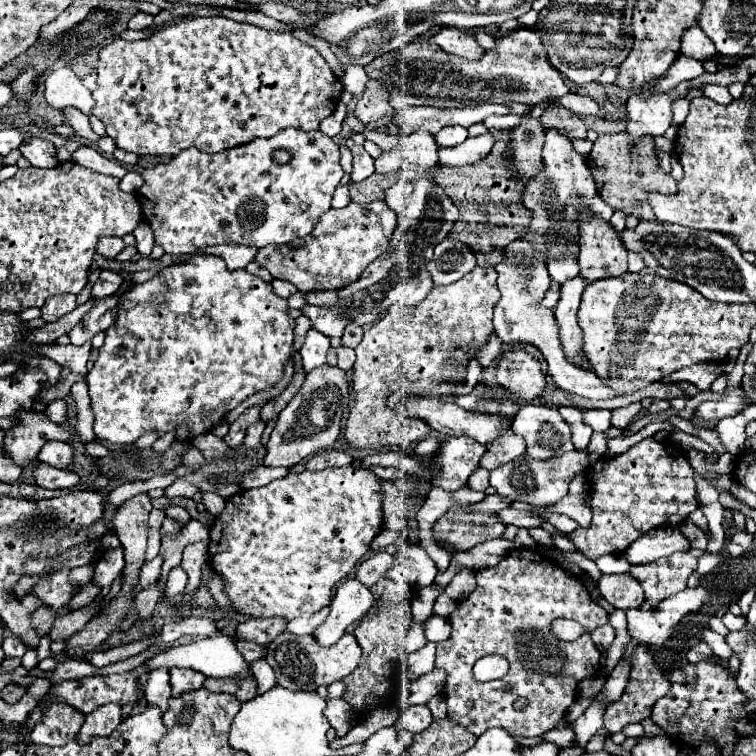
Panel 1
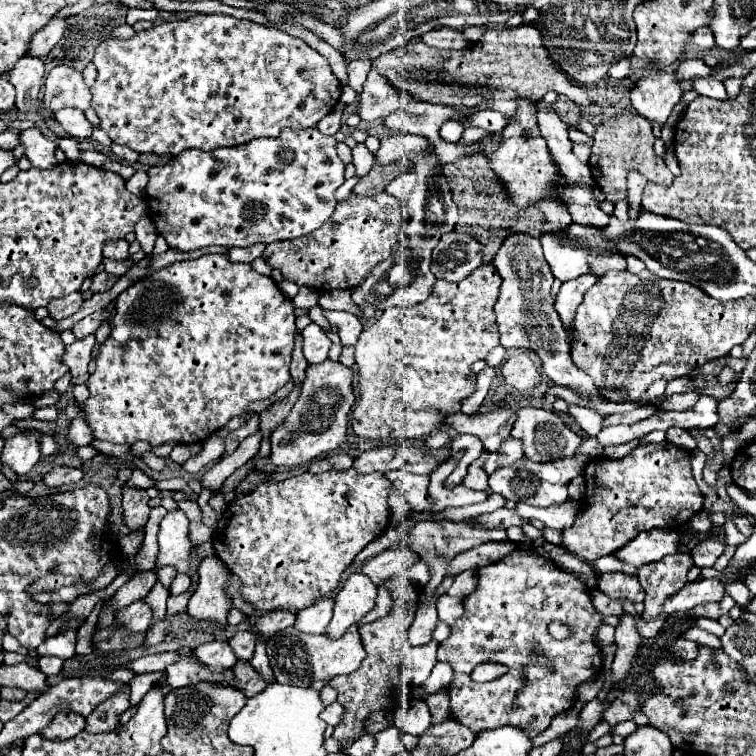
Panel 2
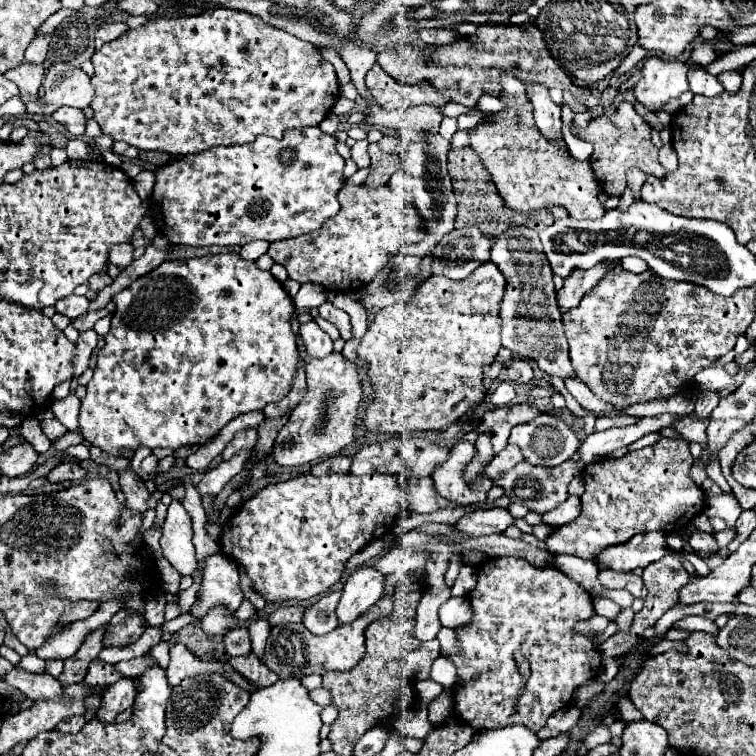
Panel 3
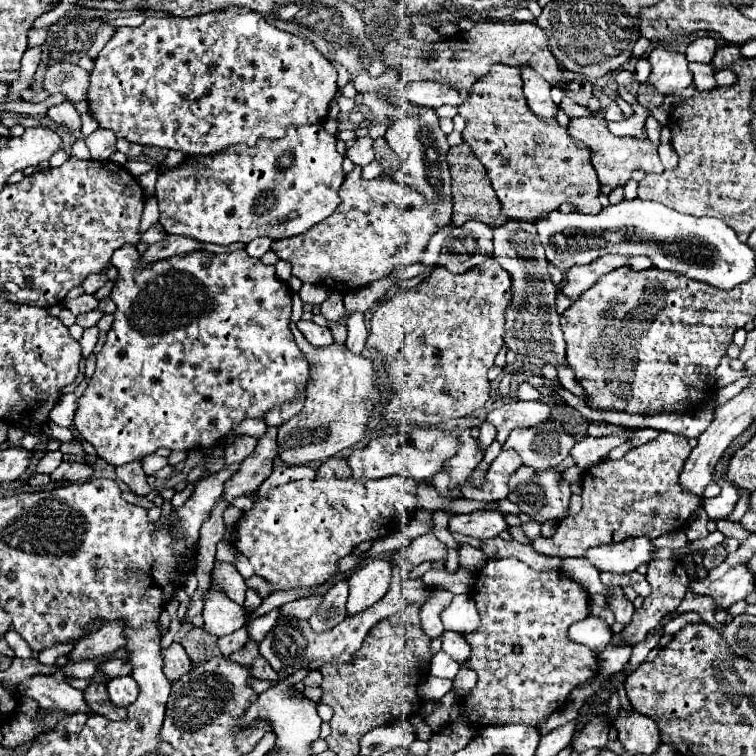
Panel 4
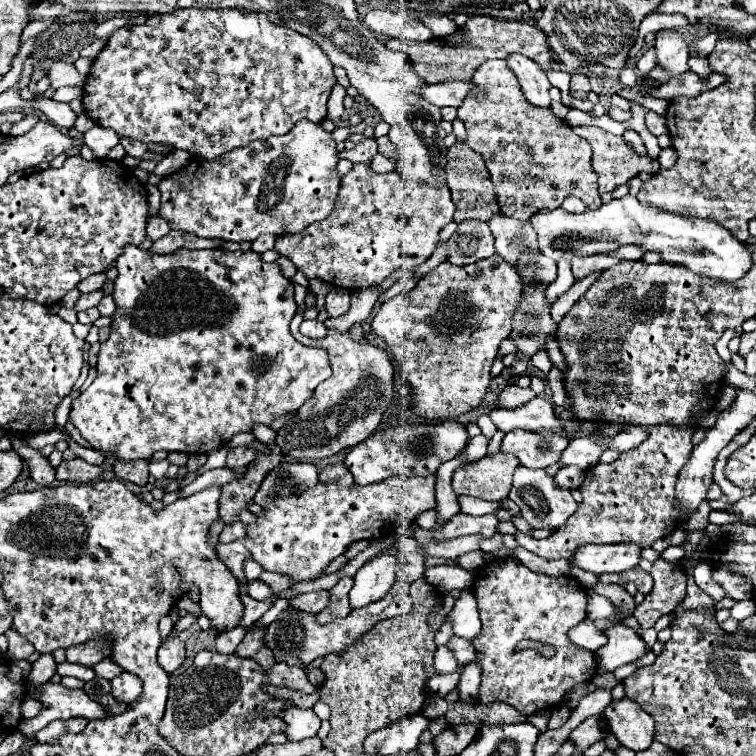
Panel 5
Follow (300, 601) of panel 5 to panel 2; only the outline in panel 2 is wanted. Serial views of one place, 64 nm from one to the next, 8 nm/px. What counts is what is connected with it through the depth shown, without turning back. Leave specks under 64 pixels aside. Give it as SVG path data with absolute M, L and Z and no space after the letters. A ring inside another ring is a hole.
M278 610L278 612L266 612L258 622L254 622L252 630L260 632L262 636L270 638L272 634L292 626L296 622L296 614L292 612L284 612L284 610Z

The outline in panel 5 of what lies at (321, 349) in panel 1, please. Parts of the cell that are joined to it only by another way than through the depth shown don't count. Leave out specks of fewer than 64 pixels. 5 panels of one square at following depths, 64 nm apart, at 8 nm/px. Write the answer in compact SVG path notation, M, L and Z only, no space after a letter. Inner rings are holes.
M304 320L300 326L300 332L310 338L324 338L326 336L326 326L320 320Z

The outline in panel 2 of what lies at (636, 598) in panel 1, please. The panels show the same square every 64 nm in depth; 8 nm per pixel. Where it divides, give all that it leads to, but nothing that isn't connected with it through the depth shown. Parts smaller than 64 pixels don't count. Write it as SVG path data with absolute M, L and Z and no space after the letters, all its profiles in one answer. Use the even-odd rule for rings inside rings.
M622 572L598 574L598 588L612 600L618 598L628 598L632 602L644 600L644 590L634 574L622 574Z

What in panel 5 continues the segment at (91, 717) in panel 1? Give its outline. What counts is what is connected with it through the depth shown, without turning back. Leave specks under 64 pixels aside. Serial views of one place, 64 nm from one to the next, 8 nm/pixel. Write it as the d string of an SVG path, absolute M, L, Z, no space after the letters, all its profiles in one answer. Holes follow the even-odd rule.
M122 672L120 676L112 678L110 684L112 684L112 694L114 694L114 698L120 700L120 702L128 702L128 704L130 704L130 702L134 702L134 700L140 696L140 692L142 692L140 678L134 676L134 674L130 674L130 672Z

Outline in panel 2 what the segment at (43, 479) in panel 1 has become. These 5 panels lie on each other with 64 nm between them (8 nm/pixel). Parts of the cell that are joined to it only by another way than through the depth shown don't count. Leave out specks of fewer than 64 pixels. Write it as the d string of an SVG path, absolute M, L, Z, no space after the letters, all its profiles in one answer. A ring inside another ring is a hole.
M54 466L54 468L44 476L44 482L46 482L46 486L62 486L62 484L80 482L82 476L84 476L84 472L82 472L80 468Z

